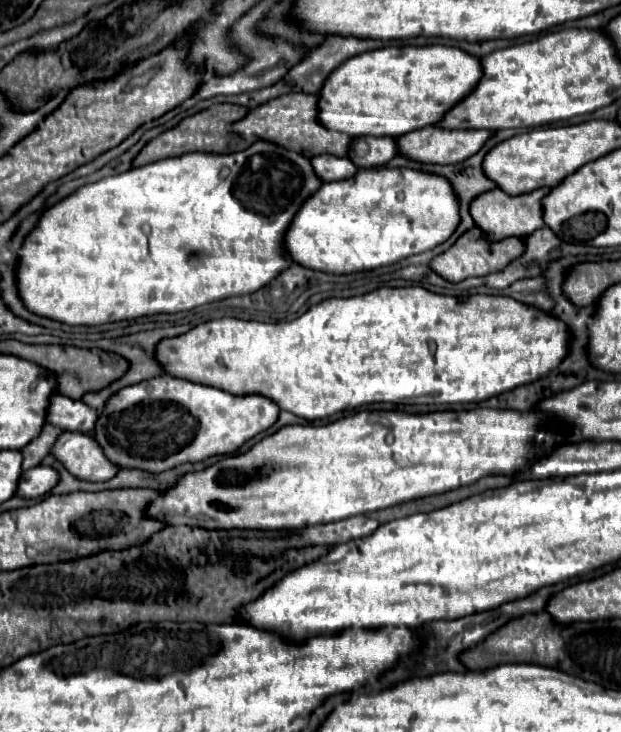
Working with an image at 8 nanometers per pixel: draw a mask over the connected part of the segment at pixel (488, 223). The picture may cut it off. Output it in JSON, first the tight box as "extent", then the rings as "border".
{"extent":[471,187,549,241],"border":[[[549,187],[543,189],[535,189],[531,193],[523,193],[523,195],[507,195],[503,189],[491,189],[487,193],[481,193],[477,199],[473,199],[471,203],[471,215],[475,219],[475,223],[483,229],[483,233],[487,235],[487,239],[493,241],[501,241],[505,237],[527,237],[529,233],[545,227],[543,221],[543,197],[549,195]]]}

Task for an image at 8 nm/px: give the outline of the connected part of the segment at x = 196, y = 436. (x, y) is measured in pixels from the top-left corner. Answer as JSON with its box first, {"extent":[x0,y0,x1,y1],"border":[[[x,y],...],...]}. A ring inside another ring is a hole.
{"extent":[93,375,279,473],"border":[[[159,375],[157,379],[147,379],[117,391],[117,395],[113,395],[99,413],[93,427],[93,439],[103,449],[105,457],[119,469],[143,469],[149,473],[163,473],[177,465],[199,463],[213,455],[237,451],[245,441],[269,429],[277,421],[277,415],[279,407],[267,397],[235,397],[215,387],[197,385],[169,375]]]}

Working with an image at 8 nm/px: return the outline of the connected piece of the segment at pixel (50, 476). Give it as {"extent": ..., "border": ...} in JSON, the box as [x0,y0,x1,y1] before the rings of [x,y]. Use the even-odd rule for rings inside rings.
{"extent":[17,467,57,499],"border":[[[33,467],[29,471],[21,473],[21,479],[17,483],[17,497],[21,499],[35,499],[51,491],[51,487],[57,483],[57,471],[51,467]]]}

